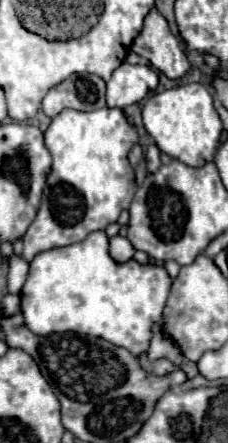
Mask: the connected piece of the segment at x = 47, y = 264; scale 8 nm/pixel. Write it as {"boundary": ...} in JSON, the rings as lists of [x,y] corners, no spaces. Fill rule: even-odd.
{"boundary":[[[101,230],[91,232],[83,242],[39,252],[29,262],[21,314],[27,328],[37,336],[61,332],[89,334],[105,338],[133,352],[133,356],[141,356],[149,348],[153,324],[161,320],[171,284],[173,280],[159,264],[139,264],[133,258],[117,264],[109,256],[109,238]]]}

